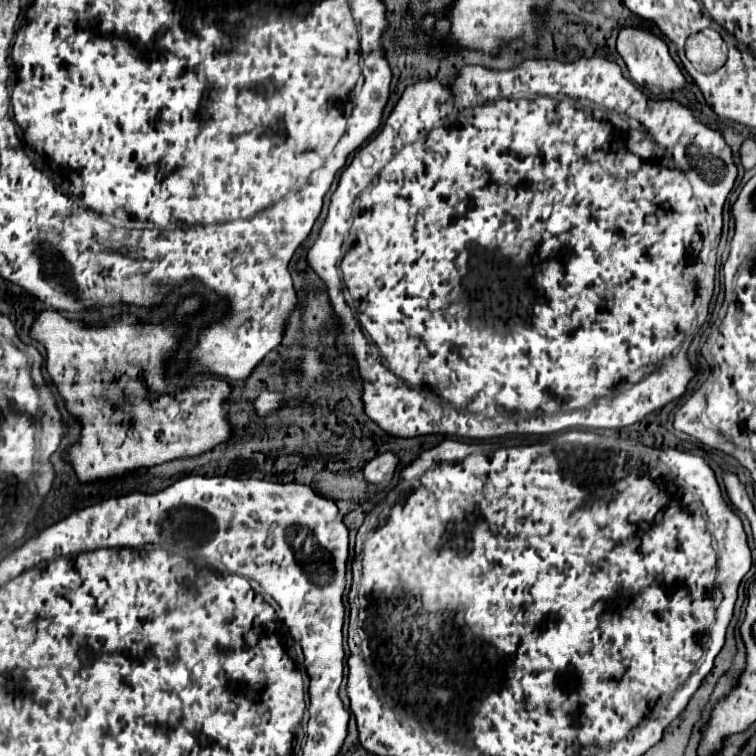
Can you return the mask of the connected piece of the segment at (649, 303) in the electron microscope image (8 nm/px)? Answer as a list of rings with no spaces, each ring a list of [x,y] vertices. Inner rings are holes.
[[[580,58],[568,64],[556,60],[528,60],[512,70],[464,66],[454,86],[466,86],[466,90],[458,90],[450,96],[442,84],[434,80],[406,88],[380,134],[360,148],[354,154],[352,164],[342,172],[338,188],[332,194],[326,222],[318,240],[307,251],[310,266],[328,286],[334,316],[341,329],[336,345],[341,352],[348,352],[356,358],[359,379],[364,382],[364,410],[370,420],[374,420],[384,432],[402,438],[424,434],[448,434],[460,438],[548,435],[570,428],[624,428],[682,396],[694,376],[688,364],[687,350],[708,316],[715,288],[723,207],[738,174],[736,164],[732,162],[732,150],[722,134],[700,124],[688,108],[674,100],[648,100],[636,84],[622,76],[616,62],[604,58]],[[564,96],[574,100],[586,98],[590,102],[572,104],[572,100],[564,100]],[[344,286],[348,288],[354,306],[346,304]],[[478,394],[480,410],[472,404],[478,400]]]

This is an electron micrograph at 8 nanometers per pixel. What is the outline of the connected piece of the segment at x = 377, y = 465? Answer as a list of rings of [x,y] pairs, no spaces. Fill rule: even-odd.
[[[384,452],[364,466],[364,478],[372,484],[390,482],[400,466],[400,456],[394,452]]]

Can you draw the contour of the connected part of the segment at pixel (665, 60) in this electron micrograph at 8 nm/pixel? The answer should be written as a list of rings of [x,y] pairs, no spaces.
[[[626,28],[624,32],[620,32],[620,40],[616,42],[616,50],[624,58],[624,62],[628,66],[628,72],[630,72],[630,78],[640,88],[650,90],[654,96],[662,96],[664,92],[672,94],[674,90],[684,90],[688,86],[682,70],[672,60],[666,42],[652,36],[650,32],[636,32],[634,28]]]

